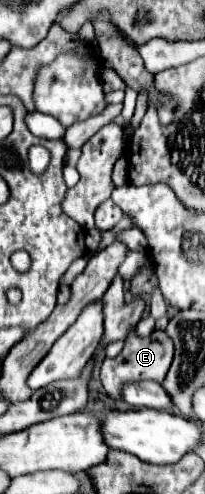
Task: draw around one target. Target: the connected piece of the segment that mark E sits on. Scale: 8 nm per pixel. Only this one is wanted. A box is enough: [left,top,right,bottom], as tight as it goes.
[101,329,173,399]

